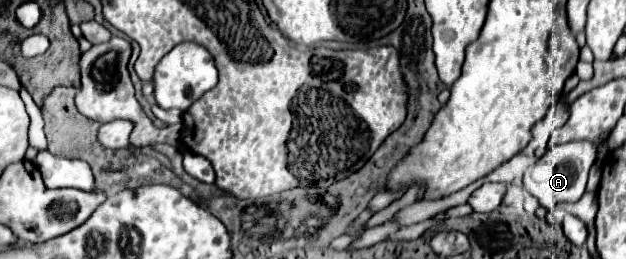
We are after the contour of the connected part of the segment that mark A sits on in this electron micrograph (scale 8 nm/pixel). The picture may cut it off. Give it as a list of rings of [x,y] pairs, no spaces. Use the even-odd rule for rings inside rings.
[[[602,133],[602,137],[592,143],[592,141],[568,141],[568,143],[560,143],[550,147],[544,157],[540,157],[534,165],[530,165],[524,173],[524,187],[538,197],[538,201],[546,207],[546,209],[554,209],[558,203],[574,203],[582,197],[582,193],[586,191],[586,179],[588,179],[588,171],[596,159],[596,151],[598,145],[606,139],[606,133]]]

